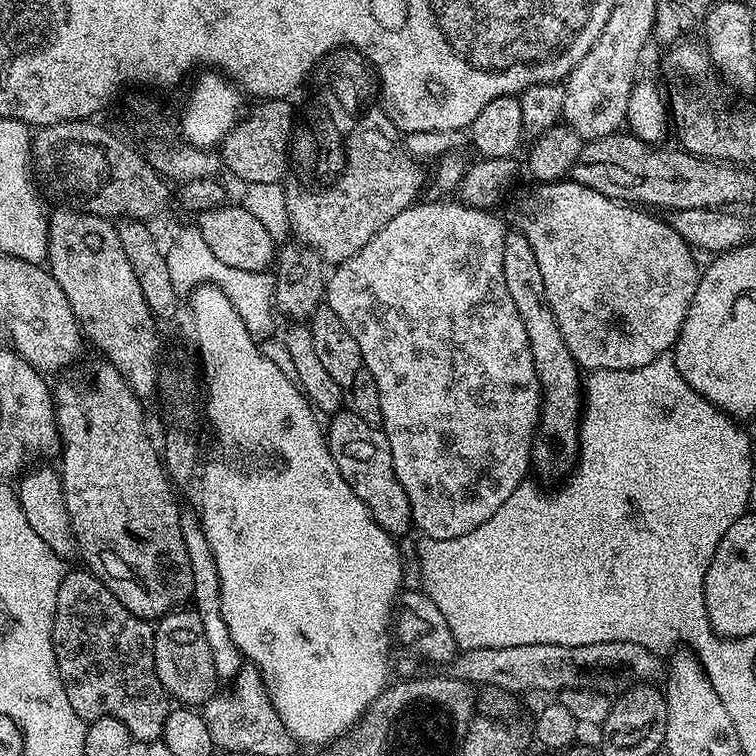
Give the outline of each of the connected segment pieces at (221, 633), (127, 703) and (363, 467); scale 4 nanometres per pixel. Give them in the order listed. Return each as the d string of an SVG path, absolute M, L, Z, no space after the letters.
M181 515L182 542L186 542L186 554L190 554L190 574L192 575L191 603L196 609L198 618L202 618L202 630L206 630L206 642L210 642L210 654L214 654L214 670L221 681L231 681L242 667L240 651L230 638L230 630L220 613L220 579L218 566L214 566L214 554L210 550L210 542L206 542L206 534L201 527L199 515Z
M87 570L81 572L65 571L62 586L58 586L58 602L52 623L52 641L56 671L62 678L66 698L74 706L74 714L84 721L91 722L109 716L118 718L130 730L133 741L147 746L159 741L164 735L164 723L170 711L168 691L156 673L154 666L154 628L149 621L138 618L114 598L114 594Z
M341 410L331 417L326 424L328 449L342 474L342 478L362 498L362 502L370 510L374 522L382 526L391 536L400 538L407 528L413 527L410 502L406 498L406 490L398 482L394 474L394 462L390 454L388 436L377 425L362 422L358 414L350 410Z

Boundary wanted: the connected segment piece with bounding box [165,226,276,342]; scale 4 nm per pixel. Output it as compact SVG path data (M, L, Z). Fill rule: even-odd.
M196 226L182 231L170 248L167 247L165 256L170 282L174 285L178 296L189 295L199 284L214 284L230 298L230 304L238 311L238 316L242 318L246 330L258 342L264 341L263 339L273 332L274 314L276 315L275 275L273 273L235 269L234 266L219 261L211 253L210 246L207 245L199 227Z

